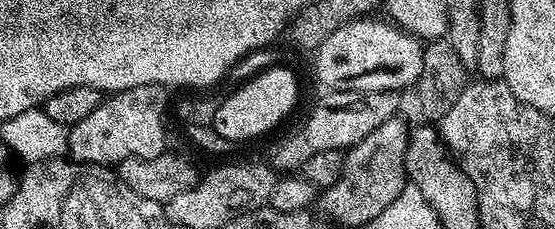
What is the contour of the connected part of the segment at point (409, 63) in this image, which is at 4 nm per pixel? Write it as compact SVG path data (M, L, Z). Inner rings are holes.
M359 18L340 26L336 34L324 38L324 42L313 53L314 72L326 90L335 92L397 92L402 88L417 85L420 78L420 66L424 66L423 41L410 32L399 28L393 22Z

